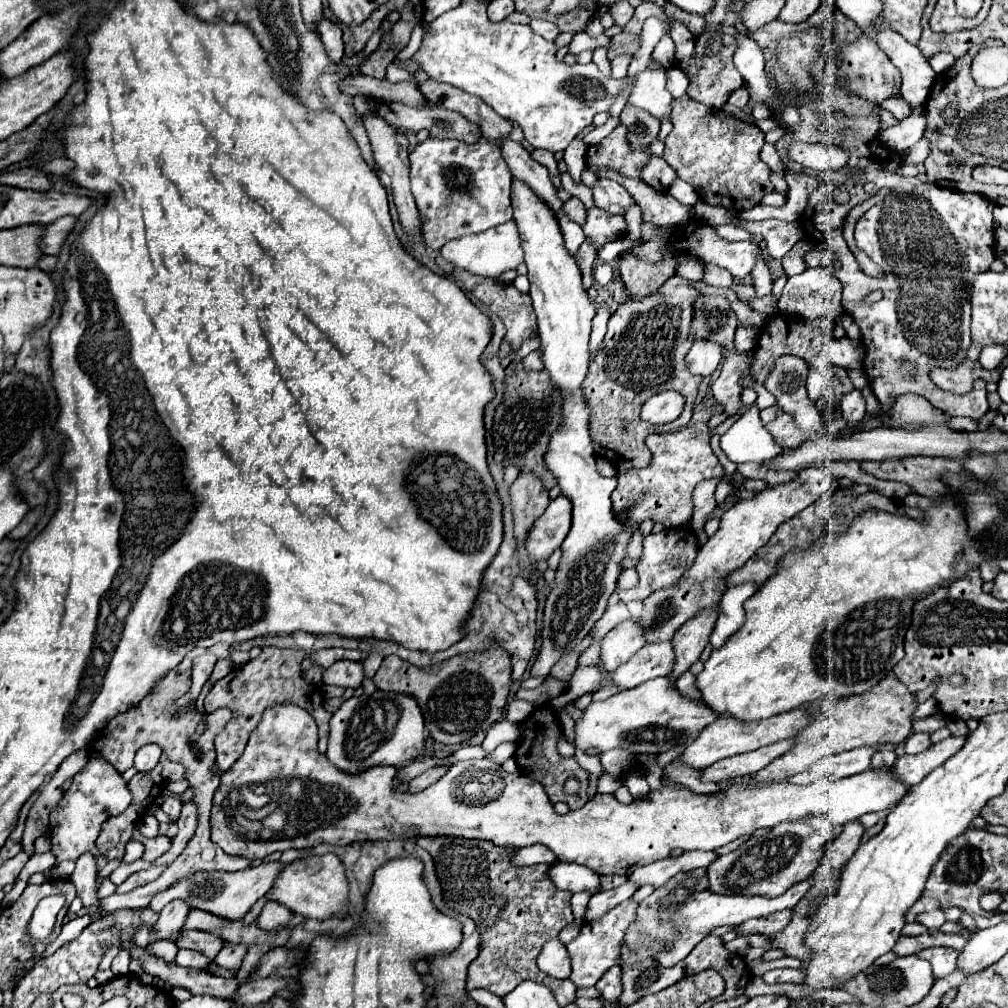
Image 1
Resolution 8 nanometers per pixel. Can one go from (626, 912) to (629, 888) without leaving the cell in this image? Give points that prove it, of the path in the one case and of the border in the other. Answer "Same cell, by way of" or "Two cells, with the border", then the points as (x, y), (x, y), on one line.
Two cells, with the border (584, 922), (593, 922), (600, 919), (604, 914), (618, 906), (618, 904), (631, 899)

